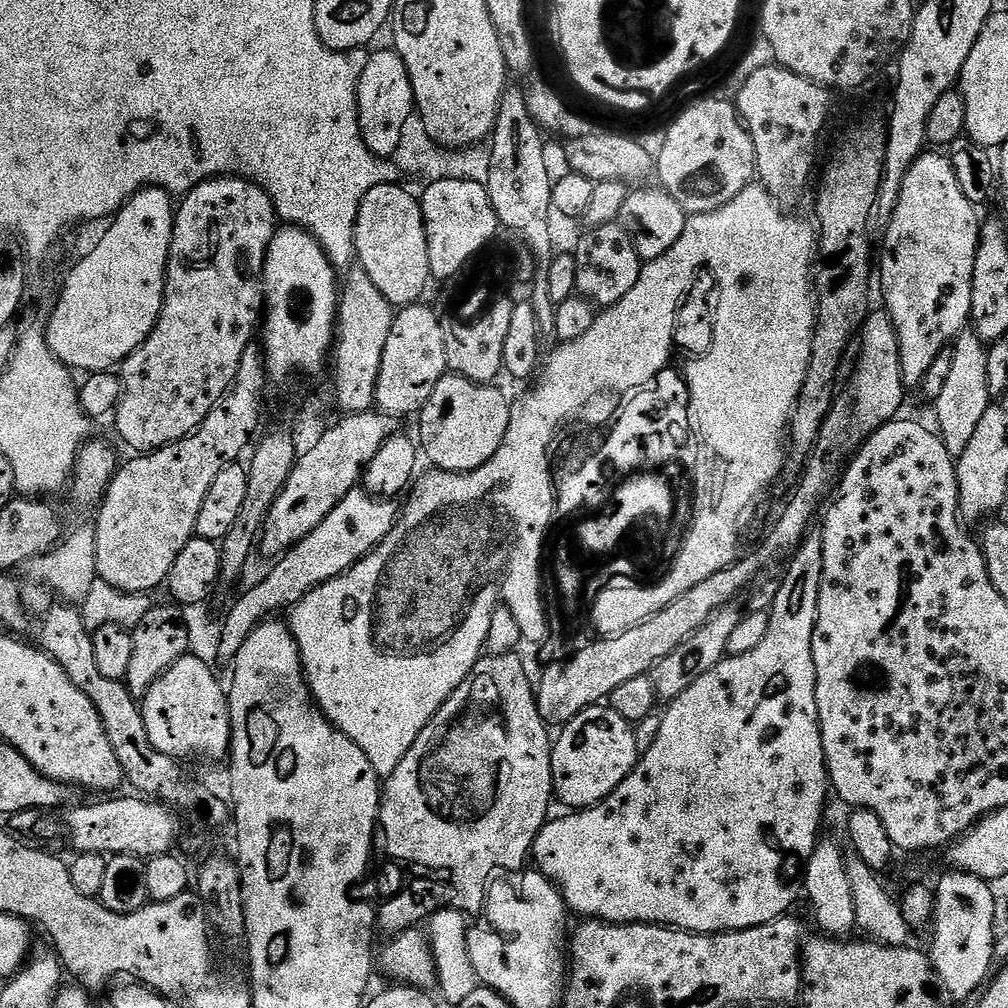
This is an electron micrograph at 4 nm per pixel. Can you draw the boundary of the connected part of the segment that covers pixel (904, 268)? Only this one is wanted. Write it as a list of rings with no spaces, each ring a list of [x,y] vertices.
[[[940,150],[921,152],[914,162],[914,166],[910,166],[910,170],[902,182],[902,194],[898,198],[898,206],[894,206],[894,214],[890,218],[890,222],[882,229],[884,245],[881,248],[879,245],[878,248],[878,284],[880,280],[880,292],[884,295],[885,305],[883,304],[883,307],[886,309],[888,317],[894,322],[896,333],[898,334],[898,350],[902,358],[905,389],[912,390],[920,385],[926,370],[930,370],[930,366],[934,366],[934,358],[938,358],[938,354],[942,354],[953,343],[959,333],[969,327],[972,319],[970,290],[974,282],[974,258],[978,254],[978,242],[980,241],[982,227],[982,216],[979,216],[976,212],[979,212],[977,205],[972,204],[970,198],[966,198],[966,194],[962,194],[962,186],[958,186],[958,177],[954,175],[954,166],[947,154]]]

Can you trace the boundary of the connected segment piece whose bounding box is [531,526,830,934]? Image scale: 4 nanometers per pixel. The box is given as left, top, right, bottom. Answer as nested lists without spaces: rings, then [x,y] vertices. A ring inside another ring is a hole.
[[[820,526],[809,528],[808,533],[804,535],[803,542],[798,546],[798,550],[792,553],[787,561],[788,573],[782,576],[780,580],[780,589],[774,598],[772,607],[768,612],[768,633],[766,638],[762,638],[762,642],[758,642],[758,646],[754,646],[754,650],[750,650],[750,654],[738,654],[737,656],[725,656],[722,662],[718,662],[718,666],[714,666],[714,670],[709,670],[706,674],[702,674],[702,678],[698,678],[698,682],[691,684],[686,690],[682,690],[682,694],[678,694],[676,700],[671,701],[667,705],[668,708],[662,712],[660,716],[660,729],[658,730],[658,738],[654,738],[654,746],[650,746],[650,750],[646,750],[642,754],[642,758],[636,764],[636,768],[632,773],[624,779],[621,784],[608,795],[605,800],[595,804],[593,808],[582,808],[573,811],[568,816],[560,816],[549,819],[544,825],[544,829],[536,835],[536,841],[532,844],[531,855],[536,856],[535,867],[543,872],[546,879],[553,882],[559,889],[561,897],[567,905],[567,911],[574,914],[577,912],[580,918],[589,920],[602,920],[606,924],[663,924],[666,928],[679,928],[681,932],[702,932],[711,934],[713,932],[737,932],[738,930],[746,930],[754,926],[762,926],[766,922],[774,922],[778,917],[785,915],[789,911],[788,908],[796,900],[796,892],[798,896],[798,877],[802,872],[802,862],[806,862],[812,856],[812,852],[816,849],[818,837],[821,835],[820,823],[824,820],[824,803],[830,797],[830,781],[828,779],[828,763],[824,757],[824,747],[822,746],[822,734],[820,733],[820,719],[818,718],[818,702],[816,701],[816,671],[814,670],[814,654],[812,653],[812,643],[814,642],[814,626],[818,618],[818,594],[820,593],[820,579],[822,578],[822,542],[824,541],[824,529]]]

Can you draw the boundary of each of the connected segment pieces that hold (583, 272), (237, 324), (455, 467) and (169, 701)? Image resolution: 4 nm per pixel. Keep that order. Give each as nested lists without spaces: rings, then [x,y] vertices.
[[[598,224],[587,230],[589,232],[577,242],[576,248],[574,247],[578,262],[576,291],[597,309],[612,308],[622,302],[622,298],[626,298],[630,290],[634,290],[634,282],[638,282],[640,277],[642,261],[623,224]]]
[[[217,176],[215,180],[203,180],[197,188],[190,190],[179,201],[176,208],[176,225],[172,231],[172,245],[168,255],[168,273],[164,283],[164,305],[160,311],[160,317],[143,346],[138,350],[134,350],[134,354],[130,354],[122,365],[123,392],[114,411],[114,419],[116,418],[116,428],[120,431],[121,438],[130,447],[136,448],[132,450],[140,454],[147,454],[156,451],[157,448],[165,448],[167,444],[173,444],[182,438],[191,436],[203,424],[205,418],[210,414],[210,410],[214,410],[216,403],[236,383],[236,375],[242,362],[242,354],[246,354],[246,346],[253,343],[255,336],[252,335],[255,332],[257,335],[258,325],[262,320],[264,259],[268,253],[268,244],[275,238],[277,231],[276,204],[270,198],[270,194],[266,194],[266,190],[262,190],[251,180],[242,180],[239,176]]]
[[[446,374],[434,386],[434,394],[418,413],[420,436],[418,444],[428,455],[433,469],[442,472],[473,472],[478,470],[502,446],[510,426],[512,404],[492,384],[476,384],[464,376]]]
[[[200,656],[181,658],[148,692],[142,696],[146,734],[154,742],[154,750],[181,762],[187,760],[220,760],[232,747],[232,719],[228,713],[228,693],[220,685],[212,668]]]

